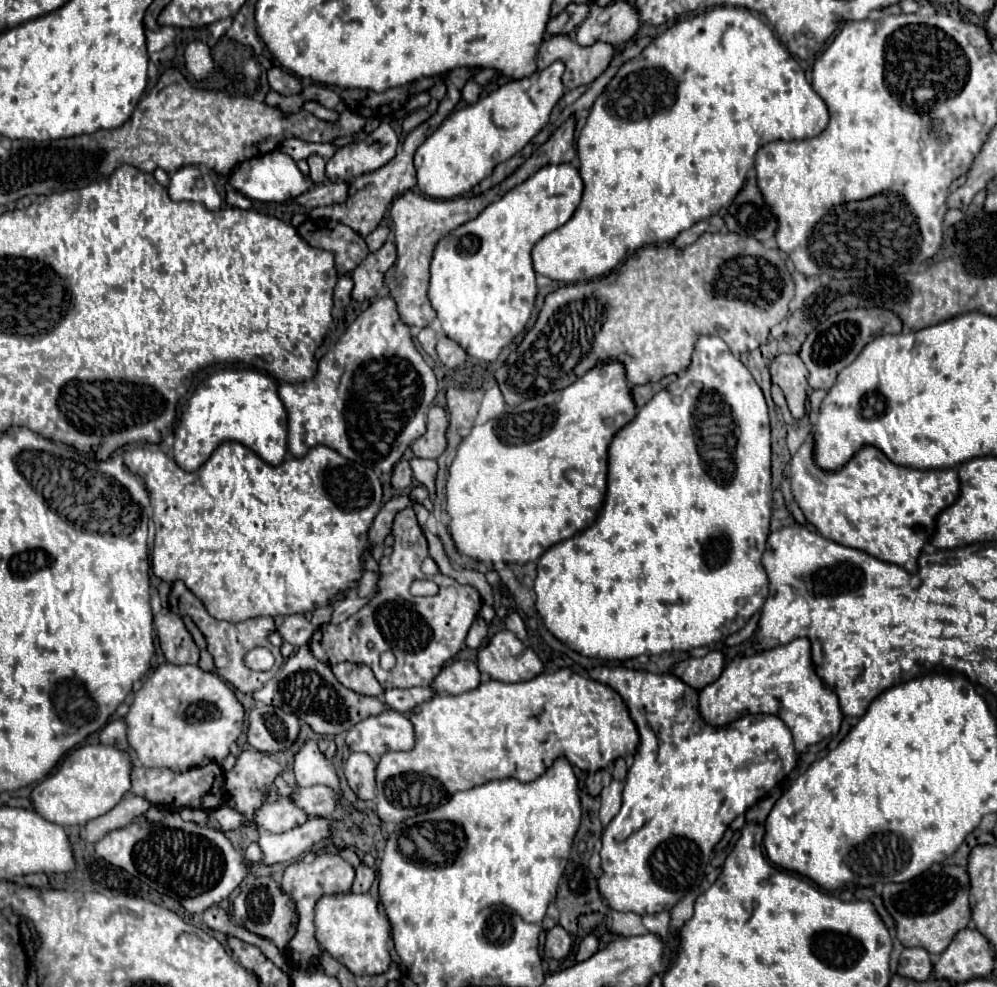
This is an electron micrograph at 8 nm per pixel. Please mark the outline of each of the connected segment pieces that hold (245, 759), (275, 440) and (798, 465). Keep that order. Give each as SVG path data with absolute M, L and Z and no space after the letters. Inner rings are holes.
M244 750L238 756L234 768L226 774L226 804L252 818L262 804L260 790L272 784L278 774L282 774L282 768L272 754L256 754L256 750Z
M218 370L194 390L194 394L188 400L188 408L182 412L178 420L174 432L174 460L178 462L178 466L182 466L182 470L198 470L198 466L202 466L206 458L210 458L218 442L234 440L254 450L254 454L260 452L260 458L264 462L278 466L278 462L282 462L286 454L286 434L288 434L288 416L278 396L278 386L272 378L254 370Z
M808 434L808 438L804 440L804 444L802 444L802 446L798 448L798 452L792 456L790 484L792 484L794 500L798 502L800 510L802 510L804 516L806 516L806 520L816 526L818 534L822 534L824 538L830 538L832 542L838 542L838 544L842 544L842 546L850 546L850 548L862 550L862 552L866 552L866 554L870 554L870 556L874 556L874 558L882 558L884 562L894 562L894 564L902 566L904 570L914 570L914 572L916 572L916 568L918 568L916 562L918 562L918 554L920 554L922 546L924 546L926 542L930 542L930 538L932 538L932 534L934 534L934 518L936 518L946 506L950 506L950 502L956 502L956 498L958 498L958 476L956 476L956 472L954 472L952 468L948 468L948 470L914 470L914 468L904 468L904 466L898 466L898 464L890 462L890 460L888 460L878 448L874 448L874 446L864 446L864 448L860 448L840 470L834 470L834 472L822 470L822 468L814 462L814 436L812 436L812 434Z

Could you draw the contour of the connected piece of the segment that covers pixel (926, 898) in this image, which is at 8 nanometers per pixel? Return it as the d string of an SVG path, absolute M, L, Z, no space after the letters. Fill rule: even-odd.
M934 864L924 874L902 884L884 884L882 900L896 922L896 938L902 946L924 948L930 956L938 956L952 942L954 934L972 920L968 906L970 878L960 866Z

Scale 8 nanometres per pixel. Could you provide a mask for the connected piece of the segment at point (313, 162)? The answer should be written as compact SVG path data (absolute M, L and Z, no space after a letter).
M308 156L308 166L310 166L310 176L316 184L322 184L326 182L324 178L324 164L326 160L322 156Z

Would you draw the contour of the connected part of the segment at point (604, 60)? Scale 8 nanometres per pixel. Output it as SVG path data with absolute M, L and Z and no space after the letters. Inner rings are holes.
M570 36L566 38L546 38L536 56L538 70L548 68L556 60L564 62L566 70L562 76L564 88L578 88L594 82L610 64L614 48L606 42L596 42L594 46L578 46Z

